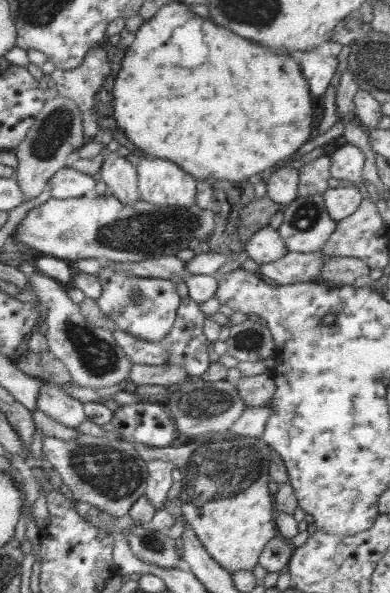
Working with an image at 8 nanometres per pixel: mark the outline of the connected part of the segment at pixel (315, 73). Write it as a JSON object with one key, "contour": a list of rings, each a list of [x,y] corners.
{"contour":[[[309,50],[304,52],[299,64],[312,96],[319,97],[325,94],[327,86],[330,85],[339,60],[335,55],[322,55],[315,50]]]}

